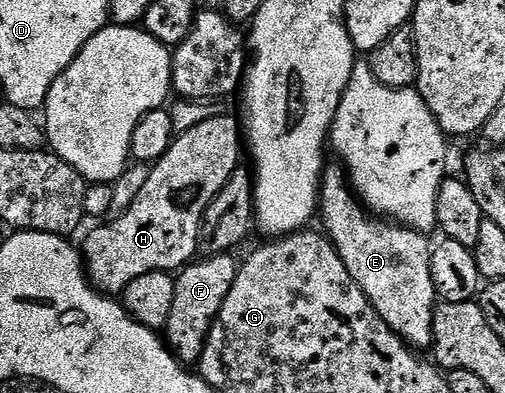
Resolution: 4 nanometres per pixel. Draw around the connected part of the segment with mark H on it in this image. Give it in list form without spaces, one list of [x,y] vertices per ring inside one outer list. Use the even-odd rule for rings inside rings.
[[[224,112],[177,133],[172,147],[152,166],[150,180],[127,212],[108,220],[112,222],[93,225],[96,227],[85,236],[82,257],[92,285],[109,296],[120,296],[130,280],[138,280],[146,272],[176,272],[193,261],[206,208],[241,165],[240,150],[242,154],[241,123]]]

